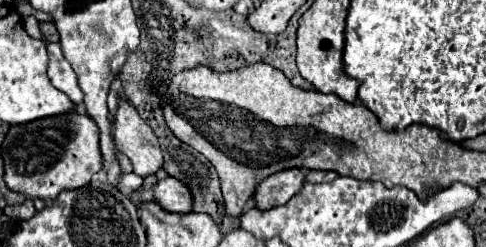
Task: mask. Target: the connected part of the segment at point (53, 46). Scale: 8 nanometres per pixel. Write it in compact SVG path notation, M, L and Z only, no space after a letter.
M48 43L48 77L52 81L52 85L60 91L64 91L72 103L80 105L82 103L82 91L78 87L78 79L76 73L72 71L70 63L64 59L60 43Z

